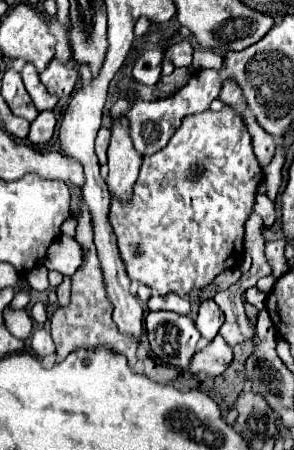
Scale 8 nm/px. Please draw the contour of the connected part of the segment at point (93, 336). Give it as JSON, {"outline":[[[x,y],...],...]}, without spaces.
{"outline":[[[81,200],[81,204],[79,204],[79,214],[75,214],[75,218],[77,218],[77,236],[75,236],[75,240],[83,246],[83,250],[85,250],[85,258],[83,258],[83,264],[77,268],[77,272],[71,276],[71,304],[69,306],[65,306],[65,308],[59,308],[59,310],[55,310],[53,312],[53,316],[51,316],[51,336],[53,336],[53,342],[55,342],[55,348],[57,348],[57,362],[63,362],[67,356],[69,356],[69,352],[75,352],[75,350],[79,350],[79,348],[99,348],[99,346],[111,346],[115,352],[119,352],[119,354],[123,354],[125,358],[127,358],[127,362],[129,362],[129,366],[133,368],[135,366],[135,346],[137,346],[137,342],[133,340],[133,338],[129,338],[129,336],[125,336],[125,334],[119,334],[119,330],[115,328],[115,324],[113,324],[113,320],[111,320],[111,304],[109,304],[109,300],[107,300],[107,296],[105,296],[105,288],[103,288],[103,276],[101,276],[101,268],[99,268],[99,260],[97,260],[97,252],[95,252],[95,244],[93,244],[93,230],[91,230],[91,218],[89,218],[89,212],[87,212],[87,206],[83,204],[83,200]]]}

